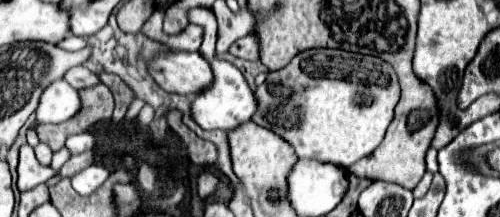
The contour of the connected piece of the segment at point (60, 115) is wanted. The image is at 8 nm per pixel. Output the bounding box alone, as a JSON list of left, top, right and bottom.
[36,79,80,123]

